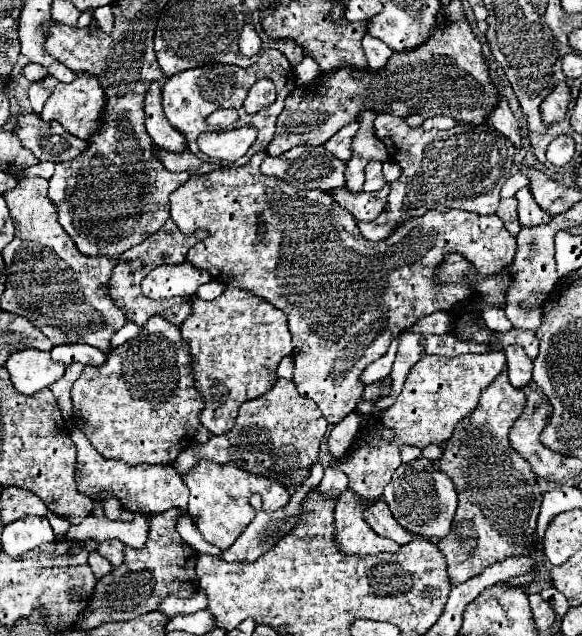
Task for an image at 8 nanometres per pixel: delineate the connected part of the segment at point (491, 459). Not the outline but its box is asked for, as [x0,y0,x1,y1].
[438,368,544,588]

